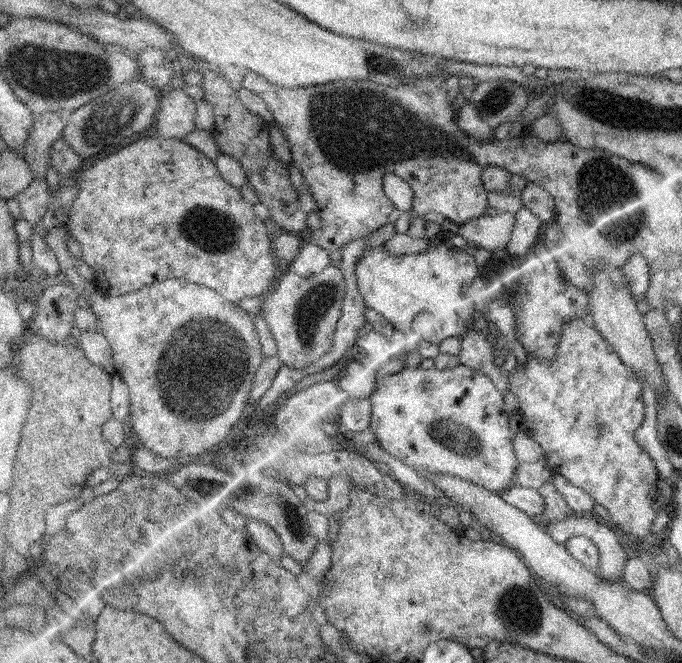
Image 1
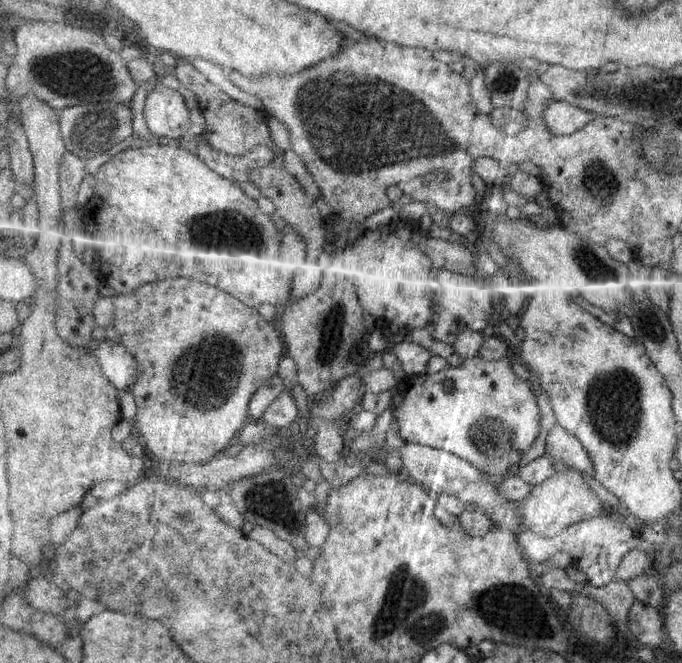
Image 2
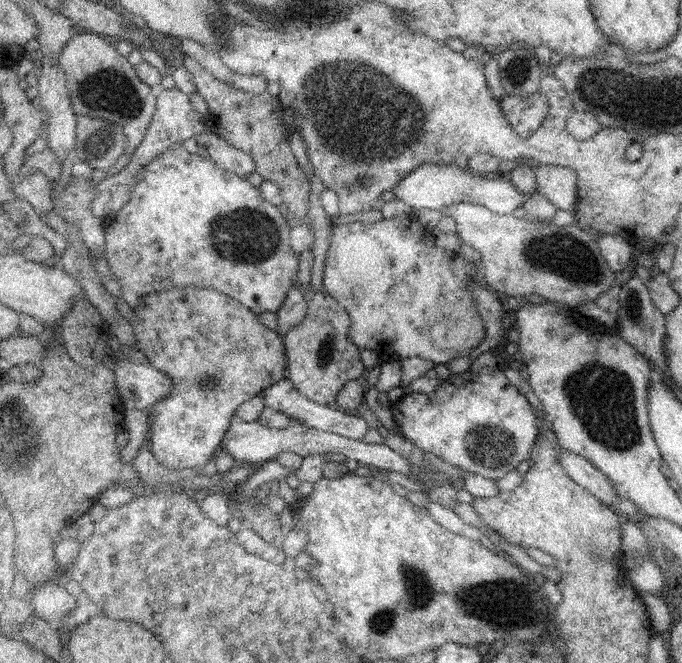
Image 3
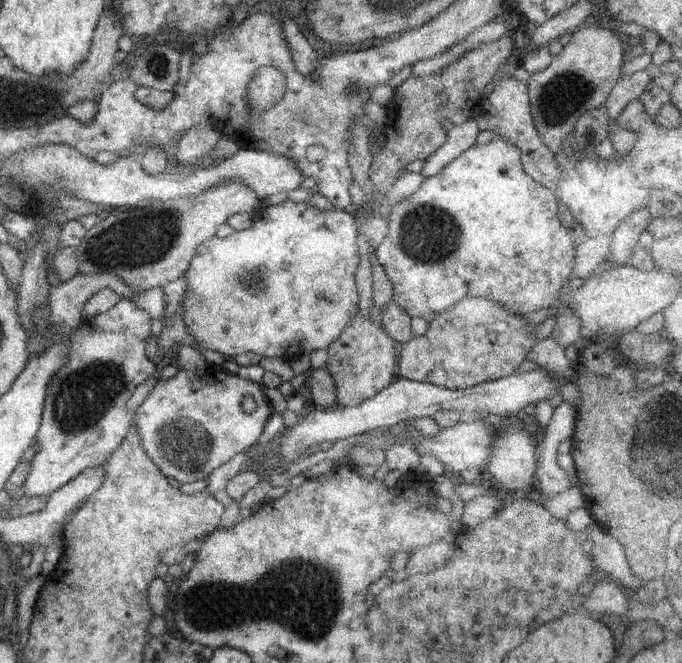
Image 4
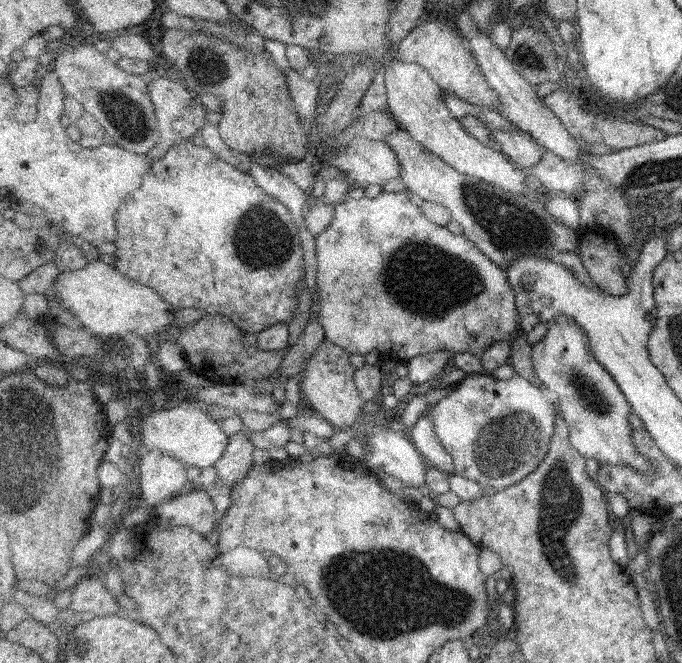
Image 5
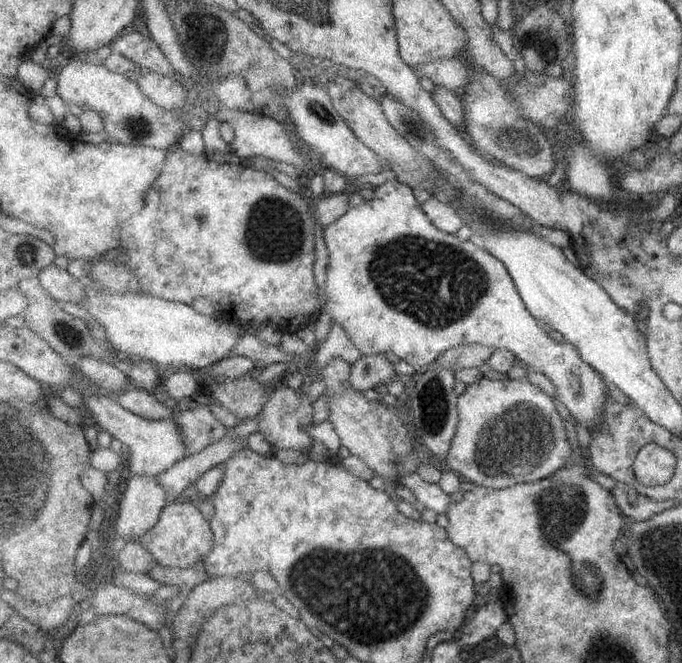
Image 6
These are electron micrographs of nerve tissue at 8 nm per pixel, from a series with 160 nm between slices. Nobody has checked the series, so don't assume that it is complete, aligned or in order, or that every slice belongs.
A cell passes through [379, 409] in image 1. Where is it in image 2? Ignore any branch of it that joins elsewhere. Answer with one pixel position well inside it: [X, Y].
[490, 416]

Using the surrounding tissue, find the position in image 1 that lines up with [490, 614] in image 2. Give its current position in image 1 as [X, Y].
[492, 617]

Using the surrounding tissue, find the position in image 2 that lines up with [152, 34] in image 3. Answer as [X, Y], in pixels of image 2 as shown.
[139, 30]

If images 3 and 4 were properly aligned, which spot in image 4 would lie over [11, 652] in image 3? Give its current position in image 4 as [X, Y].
[665, 648]

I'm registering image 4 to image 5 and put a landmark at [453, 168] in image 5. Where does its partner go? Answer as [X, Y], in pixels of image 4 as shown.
[224, 172]

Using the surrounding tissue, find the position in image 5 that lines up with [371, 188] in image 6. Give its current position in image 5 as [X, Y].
[369, 189]

